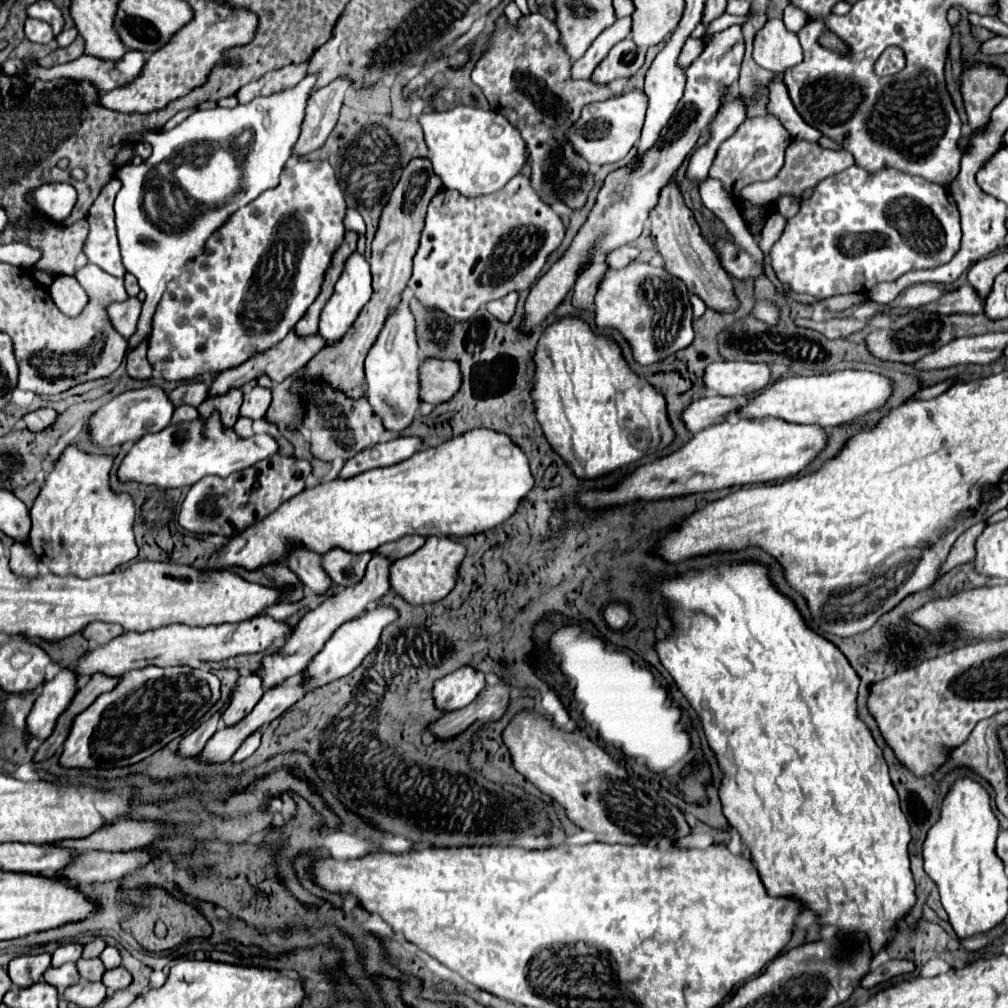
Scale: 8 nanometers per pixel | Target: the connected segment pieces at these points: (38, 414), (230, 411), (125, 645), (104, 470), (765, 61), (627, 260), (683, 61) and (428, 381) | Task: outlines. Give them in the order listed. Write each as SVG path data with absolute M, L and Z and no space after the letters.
M39 408L39 410L25 414L23 422L27 424L29 430L43 430L55 420L55 416L57 416L57 412L53 408Z
M241 388L227 390L227 394L221 394L219 398L205 398L199 406L199 416L207 418L207 414L211 414L213 410L219 410L223 424L233 426L237 422L237 416L239 416L241 402L243 402L243 390Z
M255 616L247 622L239 624L223 624L223 626L163 626L151 632L125 632L119 638L111 640L105 646L97 646L89 652L87 660L77 668L79 676L89 678L95 672L103 672L107 676L123 676L133 668L143 668L147 664L155 666L175 666L185 664L193 658L197 660L227 660L237 654L253 654L265 652L275 640L285 640L287 632L293 626L287 620L275 620L271 616Z
M69 444L53 462L53 470L45 478L39 496L31 508L31 546L39 554L43 566L57 576L91 578L113 572L115 566L125 564L137 556L137 544L133 534L135 504L127 492L113 492L109 486L109 472L113 468L113 456L87 454L81 448Z
M781 18L767 20L765 26L755 34L753 60L769 72L783 74L787 68L803 60L797 34L787 30Z
M621 246L621 248L613 250L613 252L609 252L607 264L609 264L609 268L619 270L619 268L631 264L633 260L637 260L637 256L639 256L639 250L635 246Z
M689 38L689 40L683 44L683 50L679 52L679 66L683 66L683 68L691 66L691 62L703 52L703 48L705 48L705 42Z
M425 358L419 366L421 398L433 406L447 402L461 386L461 372L457 362Z

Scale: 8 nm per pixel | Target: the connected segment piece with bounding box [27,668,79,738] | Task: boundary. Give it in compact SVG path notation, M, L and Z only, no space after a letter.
M61 668L53 680L45 682L27 716L27 732L31 738L47 738L53 732L57 718L67 710L77 690L77 674L71 668Z

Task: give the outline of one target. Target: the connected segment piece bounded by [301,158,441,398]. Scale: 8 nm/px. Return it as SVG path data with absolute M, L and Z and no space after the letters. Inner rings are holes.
M413 158L403 174L397 186L393 188L387 206L383 208L381 220L379 220L379 230L373 240L373 254L371 254L371 274L373 274L373 294L367 306L361 310L359 318L355 320L355 326L339 338L339 342L333 342L333 346L325 346L321 352L317 352L311 362L301 370L305 378L325 378L329 380L335 388L347 392L353 398L359 398L363 394L365 386L365 374L363 374L363 360L373 346L377 334L381 332L391 308L399 302L403 288L407 286L407 280L411 276L411 260L415 256L415 250L419 246L419 236L423 228L423 218L427 204L431 198L441 190L439 176L435 174L431 160L429 158Z

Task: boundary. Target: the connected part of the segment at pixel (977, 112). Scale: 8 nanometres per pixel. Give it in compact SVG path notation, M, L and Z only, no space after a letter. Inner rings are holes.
M975 64L961 78L961 92L969 126L981 130L989 122L989 112L1007 94L1007 78L985 64Z

